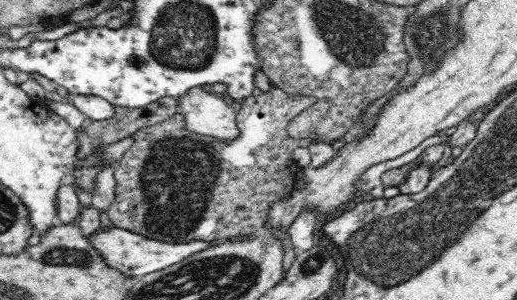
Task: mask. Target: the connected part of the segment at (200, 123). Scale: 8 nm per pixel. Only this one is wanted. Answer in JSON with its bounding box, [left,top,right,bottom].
[178,86,237,141]

